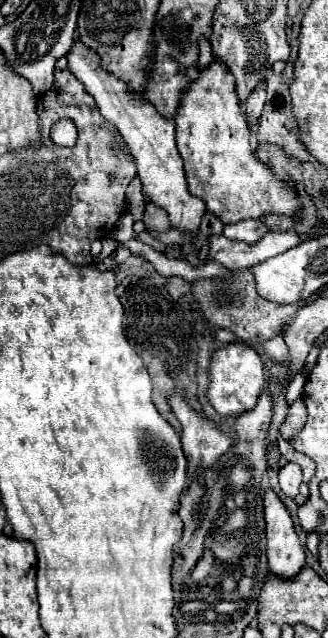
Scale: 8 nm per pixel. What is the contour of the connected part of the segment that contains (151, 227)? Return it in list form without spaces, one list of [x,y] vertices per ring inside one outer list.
[[[146,202],[146,214],[144,214],[144,226],[148,232],[166,232],[170,230],[170,222],[168,222],[168,214],[158,208],[152,202]]]

